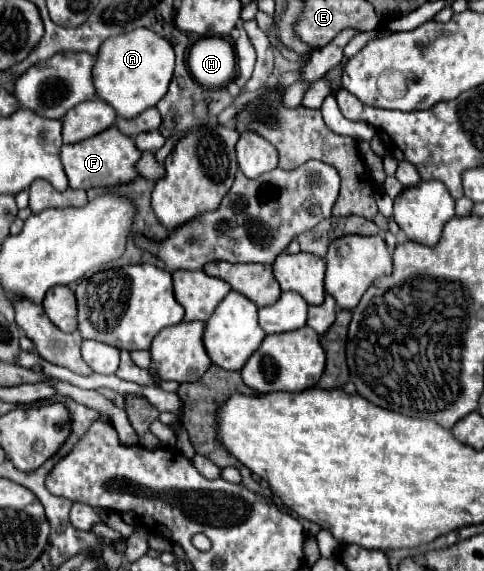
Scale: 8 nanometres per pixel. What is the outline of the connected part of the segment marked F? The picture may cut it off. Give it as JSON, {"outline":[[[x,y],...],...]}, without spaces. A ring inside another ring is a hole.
{"outline":[[[115,126],[107,128],[105,132],[87,138],[77,144],[63,144],[61,148],[61,162],[65,168],[65,174],[69,178],[71,188],[113,188],[119,184],[133,182],[137,174],[137,160],[141,158],[141,152],[137,150],[133,138],[121,134]]]}

